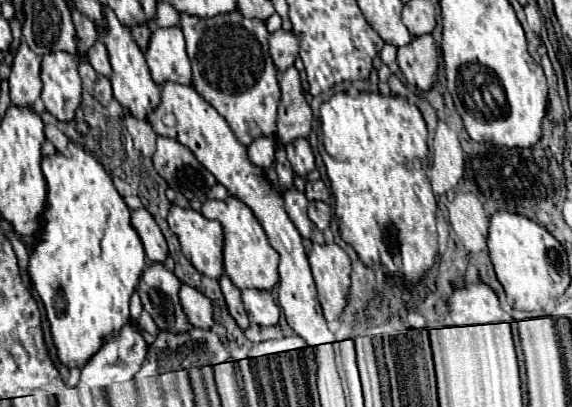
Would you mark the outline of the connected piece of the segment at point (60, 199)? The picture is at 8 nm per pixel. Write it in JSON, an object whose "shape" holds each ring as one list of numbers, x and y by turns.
{"shape":[[68,142,68,156,60,152,56,152,54,156,44,156,42,172,48,182,50,206,44,212,46,224,30,252,28,268,36,292,44,302,46,318,50,322,50,332,60,362,68,368,84,366,90,356,102,346,108,334,116,334,124,324,130,322,128,304,146,266,146,254,144,246,140,246,140,236,130,222,130,208,118,194,108,170,80,144]]}

